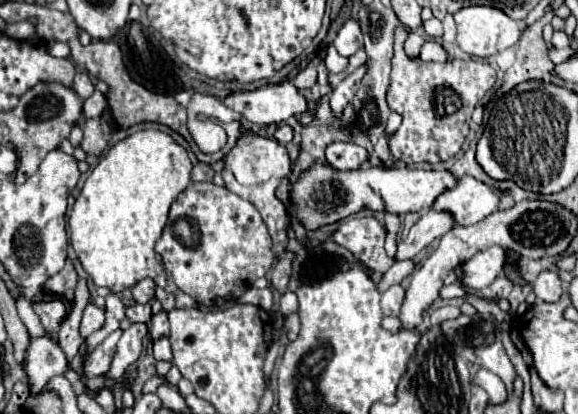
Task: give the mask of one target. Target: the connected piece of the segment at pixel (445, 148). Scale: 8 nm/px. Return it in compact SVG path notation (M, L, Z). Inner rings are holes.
M398 26L394 32L394 58L386 100L390 110L402 116L402 126L388 138L388 148L392 156L404 164L446 162L460 152L468 136L472 112L484 94L494 86L496 72L490 64L480 60L452 60L446 64L434 64L420 58L410 58L404 52L406 36L408 30Z

